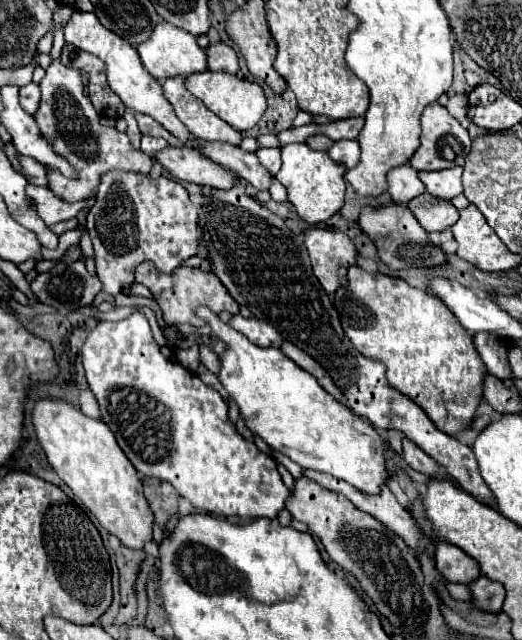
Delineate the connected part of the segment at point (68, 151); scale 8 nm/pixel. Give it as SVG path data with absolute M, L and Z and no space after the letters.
M54 59L52 65L46 69L46 77L40 81L40 89L42 99L38 111L34 113L40 133L52 145L52 149L60 157L64 157L76 171L76 179L68 179L58 169L46 167L50 189L58 199L74 203L92 197L100 185L100 177L114 169L144 175L150 173L152 159L148 159L148 155L144 155L140 149L134 149L126 133L120 133L116 127L108 127L102 123L100 113L90 103L84 73L64 67L58 59Z

